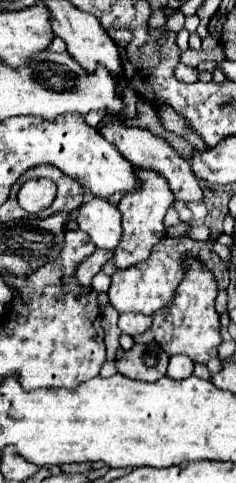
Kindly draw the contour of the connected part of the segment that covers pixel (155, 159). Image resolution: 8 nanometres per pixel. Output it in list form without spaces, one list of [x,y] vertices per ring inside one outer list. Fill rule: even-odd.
[[[110,123],[110,125],[104,125],[100,129],[100,133],[110,139],[110,143],[116,145],[116,149],[120,153],[124,153],[126,159],[134,161],[134,165],[138,167],[146,167],[146,169],[154,169],[156,173],[160,173],[170,189],[174,191],[174,197],[178,201],[184,201],[184,203],[192,203],[192,201],[204,201],[204,191],[200,189],[200,183],[198,179],[194,177],[194,173],[188,169],[190,165],[176,153],[176,149],[172,149],[162,137],[156,137],[152,135],[150,131],[146,129],[140,129],[140,127],[126,127],[126,125],[120,125],[120,123]]]

